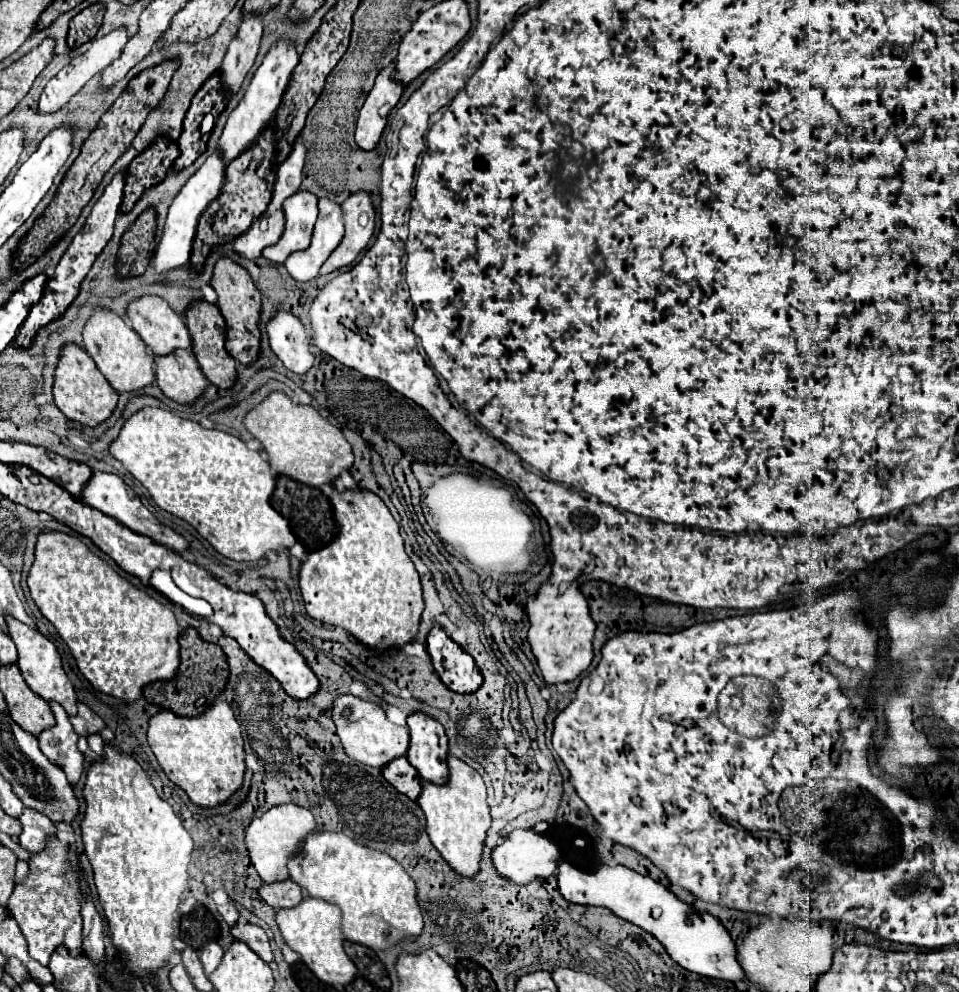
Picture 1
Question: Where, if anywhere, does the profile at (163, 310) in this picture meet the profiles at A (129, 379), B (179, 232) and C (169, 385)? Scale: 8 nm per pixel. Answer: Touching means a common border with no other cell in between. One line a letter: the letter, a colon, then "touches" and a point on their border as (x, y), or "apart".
A: touches (140, 337)
B: apart
C: touches (174, 351)

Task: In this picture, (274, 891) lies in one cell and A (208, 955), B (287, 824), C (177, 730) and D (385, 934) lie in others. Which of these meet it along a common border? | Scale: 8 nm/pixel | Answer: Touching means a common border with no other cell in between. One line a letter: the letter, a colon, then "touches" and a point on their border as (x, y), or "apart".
A: apart
B: touches (277, 881)
C: apart
D: touches (298, 885)

